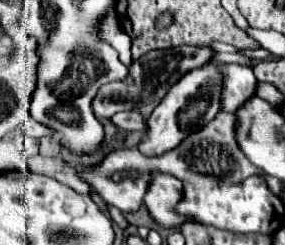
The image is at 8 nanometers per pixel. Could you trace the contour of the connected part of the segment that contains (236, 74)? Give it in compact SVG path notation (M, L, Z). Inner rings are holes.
M215 61L209 65L215 65L223 77L221 87L221 111L235 113L247 99L255 95L257 79L253 75L253 65L241 65L241 63L221 63Z

